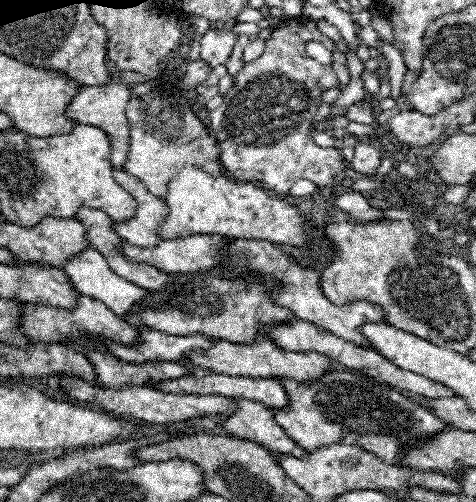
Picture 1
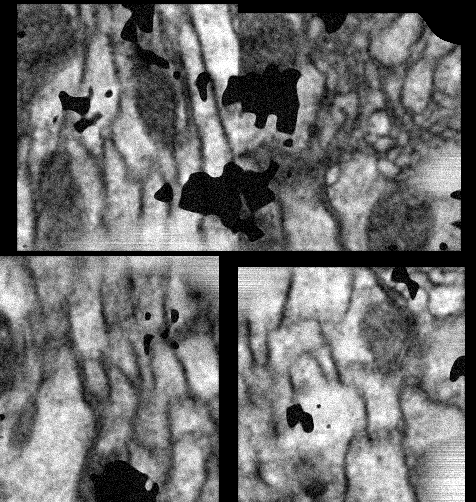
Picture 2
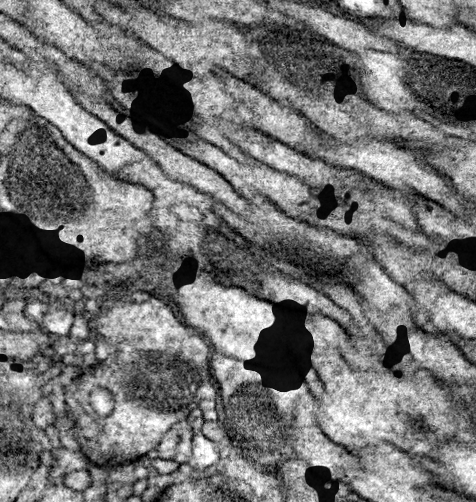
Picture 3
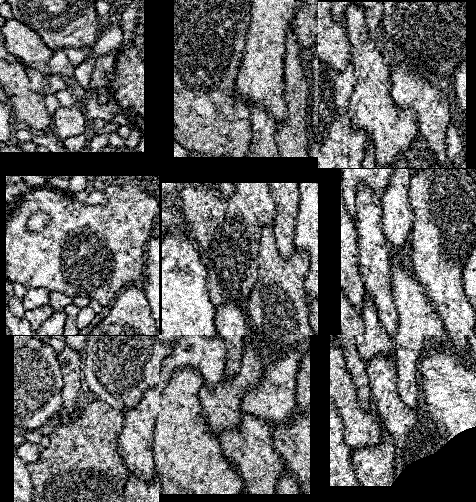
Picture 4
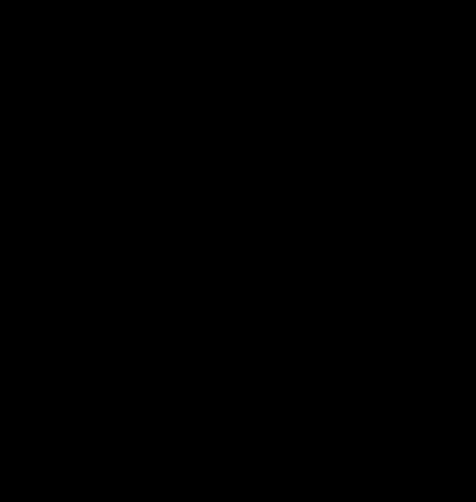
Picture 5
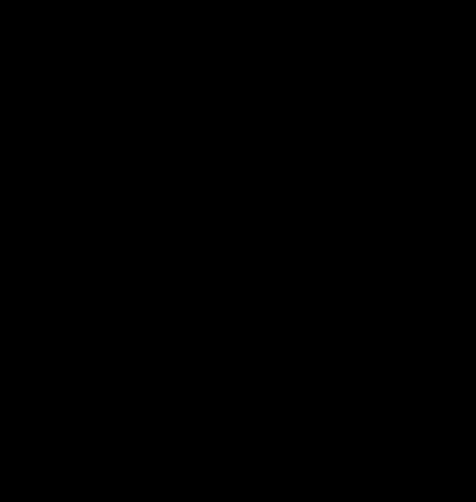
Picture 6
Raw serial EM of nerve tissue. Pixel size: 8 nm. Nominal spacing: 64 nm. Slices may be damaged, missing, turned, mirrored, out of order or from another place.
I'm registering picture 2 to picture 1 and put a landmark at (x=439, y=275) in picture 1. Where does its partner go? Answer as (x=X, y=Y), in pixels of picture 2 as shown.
(x=278, y=37)

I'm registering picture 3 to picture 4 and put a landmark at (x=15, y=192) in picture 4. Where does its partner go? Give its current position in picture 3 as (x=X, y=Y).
(x=61, y=405)

